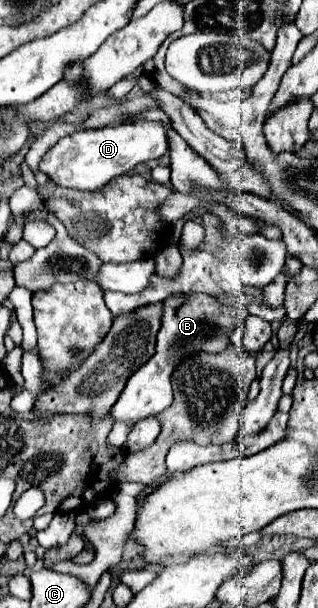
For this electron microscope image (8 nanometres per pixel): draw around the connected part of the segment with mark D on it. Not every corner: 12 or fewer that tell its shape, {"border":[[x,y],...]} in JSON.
{"border":[[154,121],[60,139],[40,161],[58,187],[98,191],[168,151]]}

